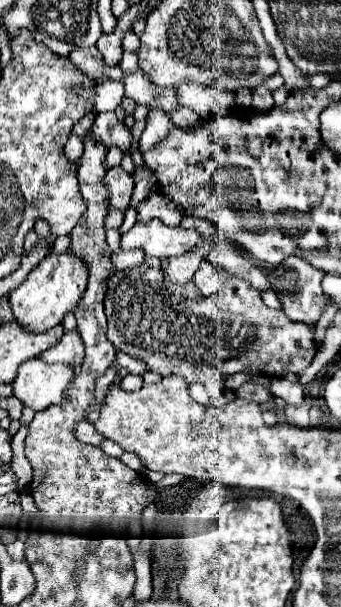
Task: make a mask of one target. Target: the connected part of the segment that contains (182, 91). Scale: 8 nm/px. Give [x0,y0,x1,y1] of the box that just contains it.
[177,82,235,118]

